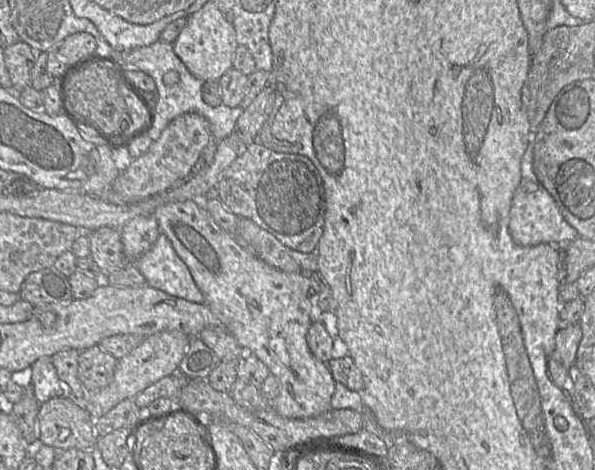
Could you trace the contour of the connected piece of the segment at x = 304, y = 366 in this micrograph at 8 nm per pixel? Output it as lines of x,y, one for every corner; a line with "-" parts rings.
185,200
163,203
158,206
154,212
154,217
160,227
161,233
164,233
172,244
173,249
177,255
183,260
188,267
195,284
201,291
204,297
204,303
209,307
213,315
221,322
222,326
237,340
240,346
246,351
246,353
252,353
259,360
261,360
269,369
270,373
279,380
279,392
278,395
271,401
272,407
281,415
291,419
311,418
318,416
331,409
331,397
335,391
336,381
331,375
331,372
327,365
317,359
310,351
307,343
307,333
312,324
311,322
311,309
318,303
319,297
321,297
321,305
324,303
324,299
327,299
327,292
330,292
329,287
319,276
318,272
313,272
311,277
304,277
300,274
289,273
281,271
252,253
241,247
237,241
226,230
220,227
209,212
202,206
202,201

